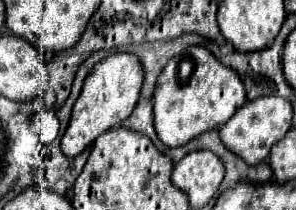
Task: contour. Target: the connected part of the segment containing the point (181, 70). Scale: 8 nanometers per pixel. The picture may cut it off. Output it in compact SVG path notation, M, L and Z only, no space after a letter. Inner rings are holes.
M192 45L166 63L162 73L158 75L152 101L154 101L154 129L160 141L166 147L180 147L186 145L190 139L210 129L218 129L222 123L226 123L234 115L234 111L238 111L238 107L242 107L242 103L246 101L246 89L242 87L242 79L238 79L238 73L234 69L222 65L208 49Z

